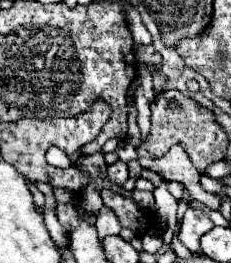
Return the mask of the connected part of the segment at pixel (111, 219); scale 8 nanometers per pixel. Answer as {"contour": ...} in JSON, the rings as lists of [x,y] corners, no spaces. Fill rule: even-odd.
{"contour":[[[101,208],[99,214],[97,214],[97,222],[95,222],[95,228],[97,234],[99,234],[99,240],[103,242],[105,236],[111,236],[111,234],[117,234],[121,230],[121,224],[117,220],[117,216],[109,210],[109,208]]]}

